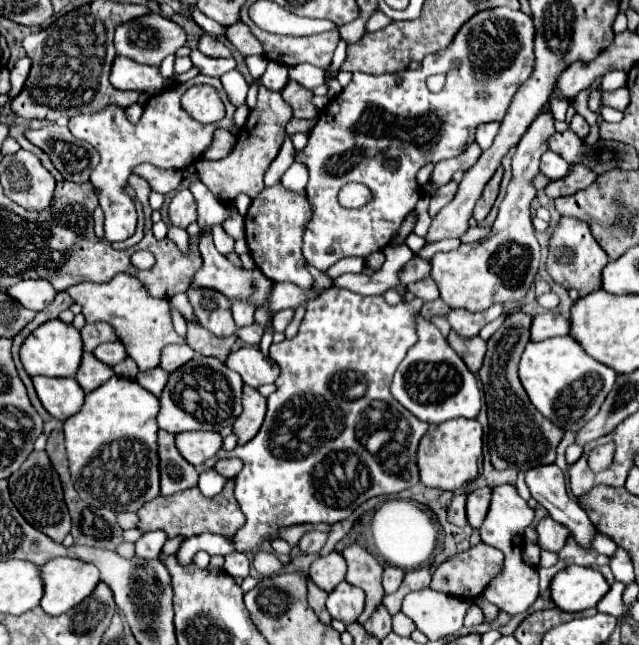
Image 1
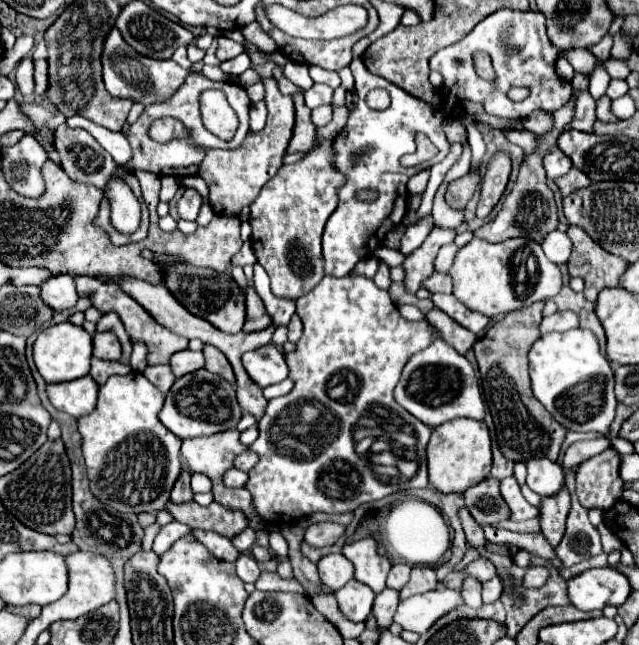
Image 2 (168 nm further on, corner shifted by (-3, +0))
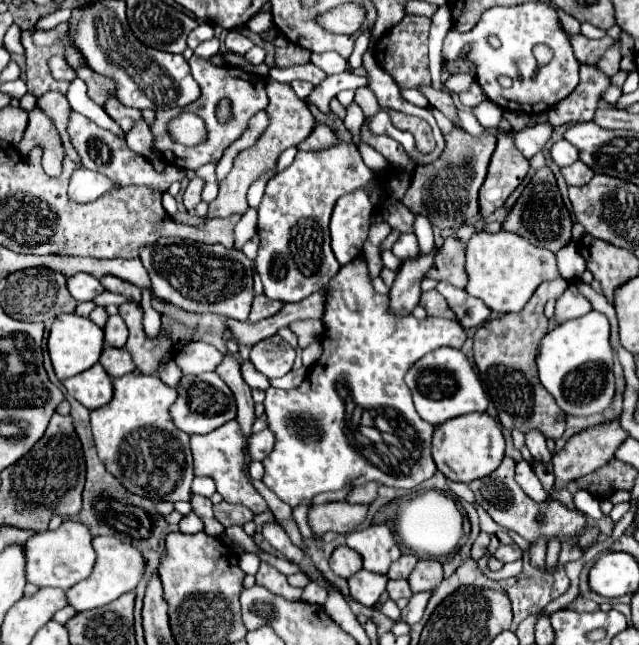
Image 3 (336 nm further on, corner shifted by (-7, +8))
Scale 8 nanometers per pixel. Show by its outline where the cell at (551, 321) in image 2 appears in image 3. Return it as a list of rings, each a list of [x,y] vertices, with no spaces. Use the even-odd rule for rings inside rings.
[[[570,285],[570,287],[566,289],[566,293],[556,299],[554,321],[556,321],[556,323],[564,323],[564,321],[568,321],[568,319],[576,319],[576,317],[586,315],[590,309],[592,309],[592,305],[588,303],[588,299],[582,297],[582,295],[574,289],[574,285]]]

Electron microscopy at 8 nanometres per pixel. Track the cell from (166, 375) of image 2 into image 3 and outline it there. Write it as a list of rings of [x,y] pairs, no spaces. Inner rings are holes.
[[[168,361],[168,363],[164,363],[162,367],[158,367],[158,377],[160,377],[166,385],[176,387],[178,381],[180,381],[180,377],[182,377],[182,371],[178,369],[178,365],[176,365],[174,361]]]

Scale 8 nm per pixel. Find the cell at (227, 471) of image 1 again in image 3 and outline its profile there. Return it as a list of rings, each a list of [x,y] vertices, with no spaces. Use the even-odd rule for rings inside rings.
[[[268,429],[254,433],[248,441],[248,453],[250,453],[252,461],[262,461],[272,449],[274,449],[274,435]]]

